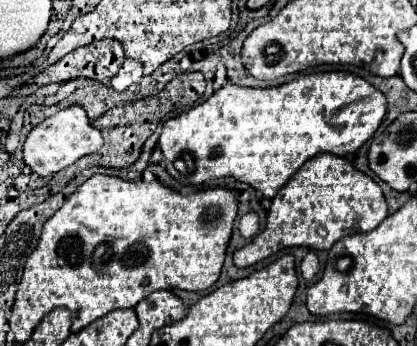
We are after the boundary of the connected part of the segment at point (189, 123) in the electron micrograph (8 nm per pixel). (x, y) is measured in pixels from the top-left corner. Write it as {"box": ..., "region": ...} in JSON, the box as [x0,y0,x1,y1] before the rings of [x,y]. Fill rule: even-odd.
{"box":[158,70,386,198],"region":[[[344,70],[306,74],[274,88],[226,84],[202,104],[196,104],[188,112],[166,120],[158,146],[164,154],[168,174],[182,184],[202,184],[212,178],[230,176],[260,190],[266,198],[274,198],[276,192],[294,176],[294,172],[298,172],[298,168],[312,156],[330,152],[350,158],[356,154],[356,150],[378,130],[386,114],[386,106],[386,96],[380,90],[376,90],[364,78]]]}

